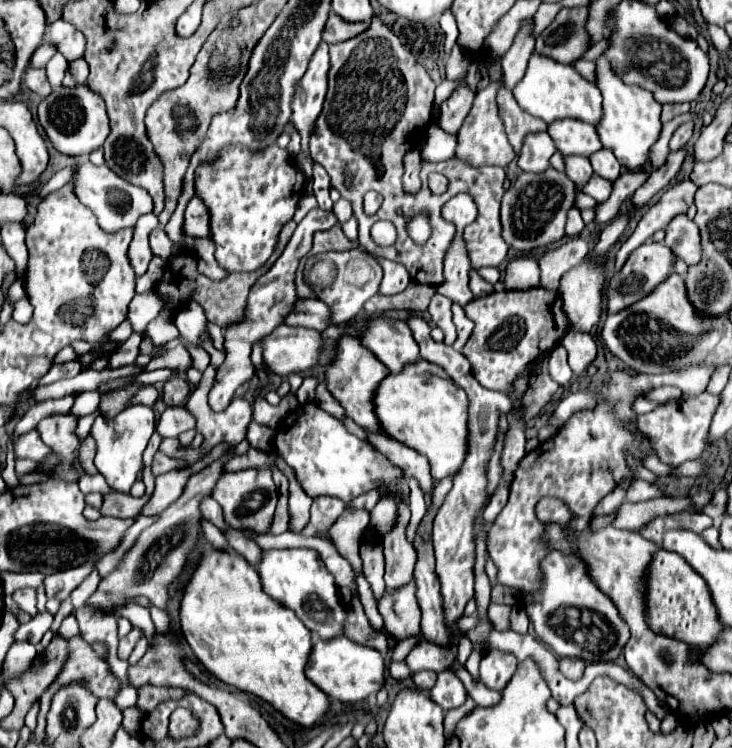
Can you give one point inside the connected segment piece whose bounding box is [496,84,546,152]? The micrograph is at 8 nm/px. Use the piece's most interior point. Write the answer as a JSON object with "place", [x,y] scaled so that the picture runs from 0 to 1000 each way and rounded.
{"place":[706,162]}

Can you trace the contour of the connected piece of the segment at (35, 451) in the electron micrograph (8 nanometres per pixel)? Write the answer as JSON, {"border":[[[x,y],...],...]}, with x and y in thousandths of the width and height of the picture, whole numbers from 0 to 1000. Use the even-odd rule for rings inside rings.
{"border":[[[46,575],[22,586],[19,602],[22,602],[22,612],[41,612],[49,618],[57,618],[66,607],[71,607],[71,602],[55,591],[55,586],[49,583]]]}

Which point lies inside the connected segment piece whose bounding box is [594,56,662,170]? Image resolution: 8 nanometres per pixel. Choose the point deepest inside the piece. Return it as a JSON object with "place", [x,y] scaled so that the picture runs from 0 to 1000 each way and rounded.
{"place":[861,164]}

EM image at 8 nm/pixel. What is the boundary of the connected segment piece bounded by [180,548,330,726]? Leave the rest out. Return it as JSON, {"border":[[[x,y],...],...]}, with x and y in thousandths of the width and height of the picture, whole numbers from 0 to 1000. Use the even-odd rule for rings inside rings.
{"border":[[[295,733],[279,735],[268,762],[249,789],[246,842],[273,888],[306,914],[369,939],[391,960],[413,971],[426,971],[445,957],[451,941],[448,930],[415,904],[415,888],[426,866],[426,848],[415,842],[415,834],[404,826],[404,821],[399,821],[399,816],[374,799],[366,799],[355,789],[355,773],[350,762],[342,759],[342,754],[328,741],[314,741]]]}

